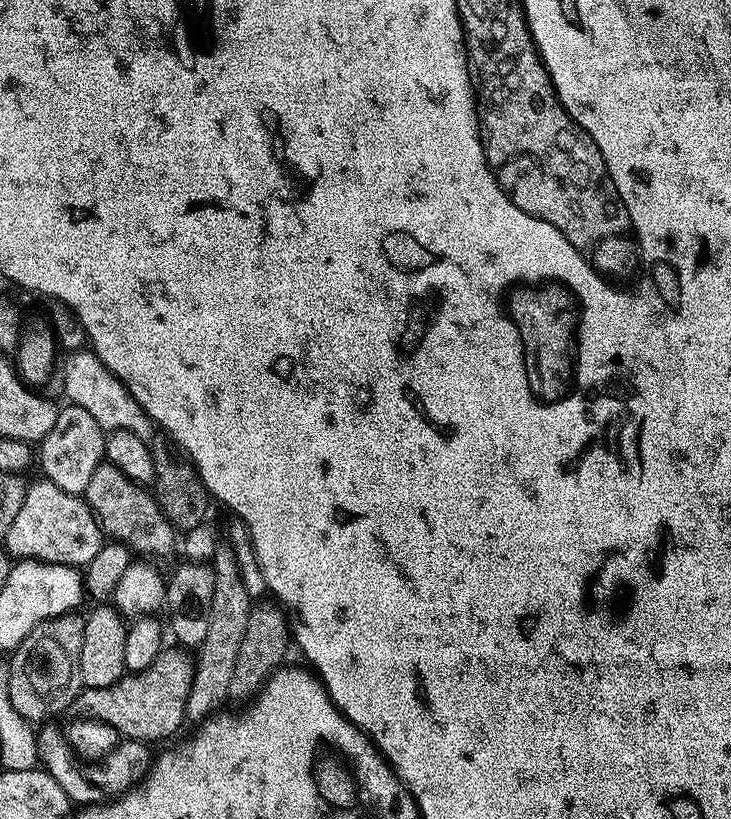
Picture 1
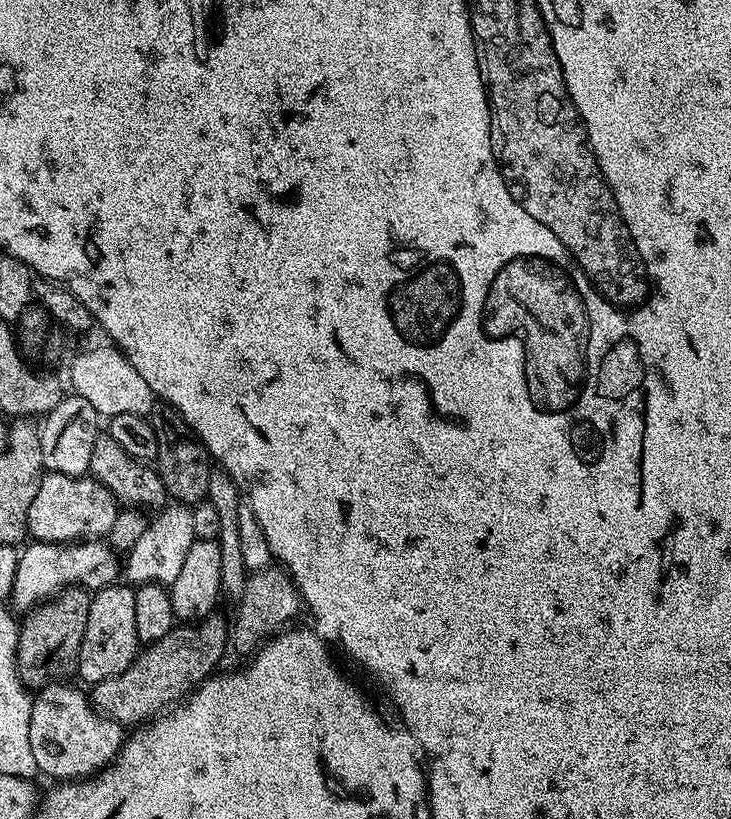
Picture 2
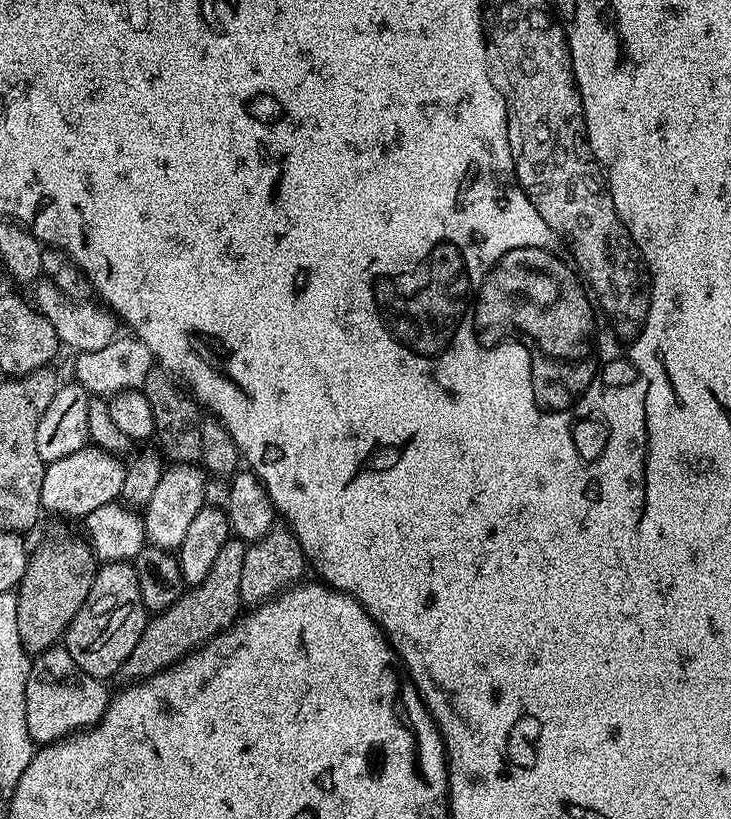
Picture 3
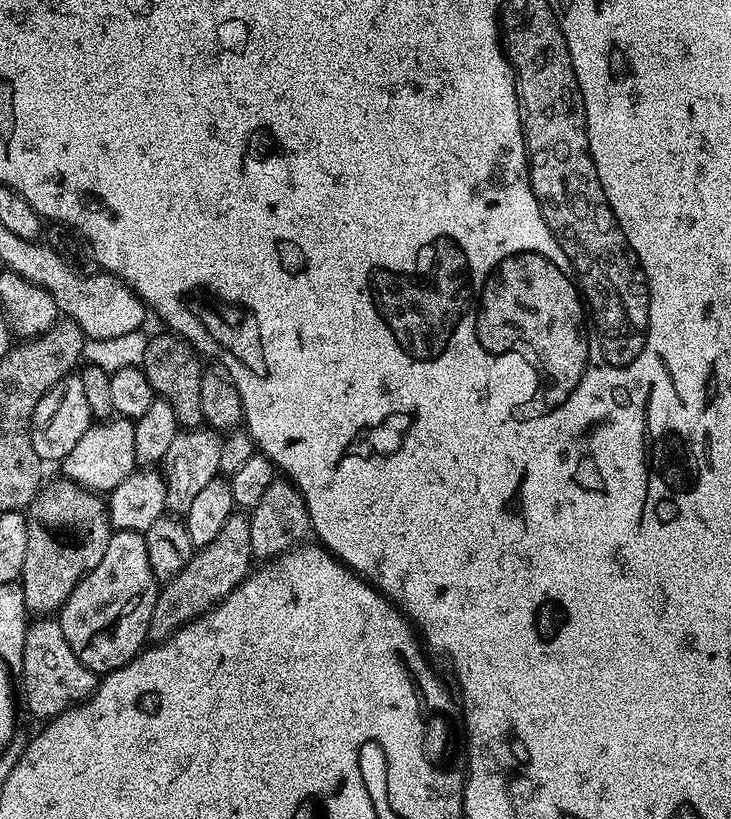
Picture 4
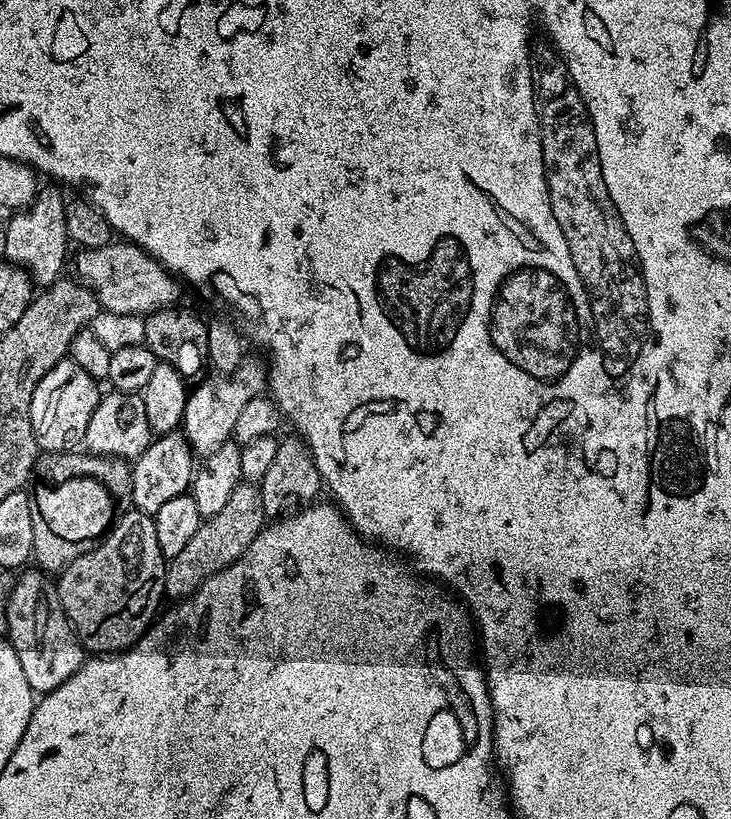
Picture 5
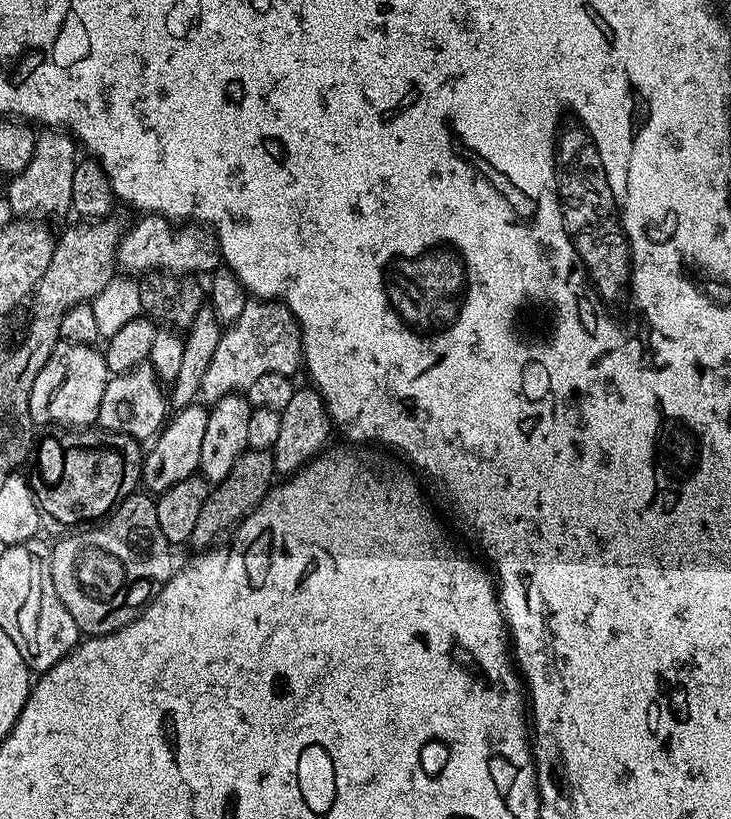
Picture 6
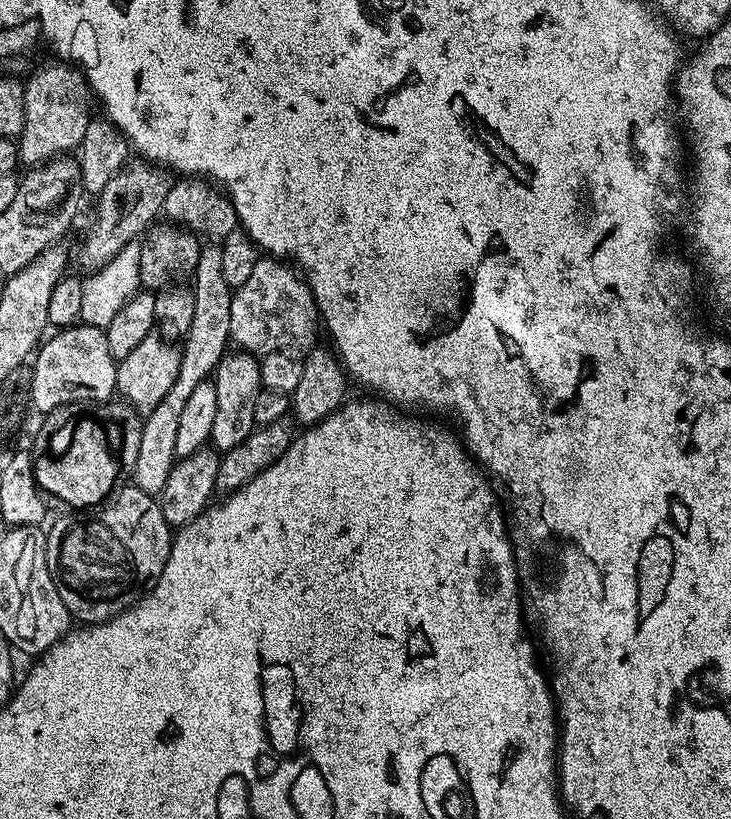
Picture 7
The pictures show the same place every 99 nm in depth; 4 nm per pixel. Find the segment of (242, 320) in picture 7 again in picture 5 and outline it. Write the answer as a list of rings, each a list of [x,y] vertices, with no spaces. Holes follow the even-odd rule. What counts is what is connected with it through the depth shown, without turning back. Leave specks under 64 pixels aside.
[[[244,362],[231,375],[216,378],[220,380],[201,379],[199,381],[201,384],[189,391],[182,431],[197,457],[206,457],[218,446],[227,443],[233,437],[235,422],[238,421],[238,414],[241,413],[246,402],[249,402],[252,396],[261,395],[266,384],[265,369],[263,367],[260,369],[256,364],[248,364]]]

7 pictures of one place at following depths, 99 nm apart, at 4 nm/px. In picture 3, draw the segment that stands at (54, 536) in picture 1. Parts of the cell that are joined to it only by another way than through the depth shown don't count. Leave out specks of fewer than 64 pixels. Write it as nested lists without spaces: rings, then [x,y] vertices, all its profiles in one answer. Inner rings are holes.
[[[85,446],[61,460],[47,461],[42,478],[40,507],[45,513],[57,512],[60,516],[87,518],[98,506],[119,501],[124,485],[126,464],[119,455],[103,452],[95,446]]]

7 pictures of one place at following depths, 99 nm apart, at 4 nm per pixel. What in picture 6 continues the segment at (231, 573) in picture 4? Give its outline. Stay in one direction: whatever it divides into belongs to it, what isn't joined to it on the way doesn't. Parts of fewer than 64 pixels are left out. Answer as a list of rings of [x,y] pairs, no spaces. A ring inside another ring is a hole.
[[[246,450],[243,452],[234,462],[234,466],[230,466],[230,474],[226,474],[221,484],[215,485],[209,491],[202,510],[198,510],[198,520],[194,522],[190,544],[193,544],[196,550],[207,549],[215,541],[212,540],[215,536],[222,535],[224,531],[227,533],[229,529],[239,524],[268,495],[270,485],[273,483],[272,476],[274,477],[274,469],[271,451]]]

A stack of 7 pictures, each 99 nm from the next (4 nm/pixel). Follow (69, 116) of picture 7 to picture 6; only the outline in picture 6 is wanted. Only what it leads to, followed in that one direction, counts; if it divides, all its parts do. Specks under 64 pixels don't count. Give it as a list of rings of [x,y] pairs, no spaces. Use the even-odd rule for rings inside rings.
[[[44,130],[36,137],[30,162],[8,181],[6,199],[13,213],[20,218],[32,218],[36,212],[56,212],[72,199],[70,186],[78,163],[78,145],[64,130]]]

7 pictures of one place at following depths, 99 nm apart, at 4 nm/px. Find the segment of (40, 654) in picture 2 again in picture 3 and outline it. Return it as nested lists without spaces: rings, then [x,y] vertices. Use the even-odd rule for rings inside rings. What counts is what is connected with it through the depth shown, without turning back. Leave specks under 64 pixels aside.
[[[56,536],[29,555],[26,574],[22,574],[20,587],[15,589],[18,638],[29,654],[45,652],[67,632],[68,623],[86,602],[90,586],[94,586],[97,567],[91,543],[76,536]]]

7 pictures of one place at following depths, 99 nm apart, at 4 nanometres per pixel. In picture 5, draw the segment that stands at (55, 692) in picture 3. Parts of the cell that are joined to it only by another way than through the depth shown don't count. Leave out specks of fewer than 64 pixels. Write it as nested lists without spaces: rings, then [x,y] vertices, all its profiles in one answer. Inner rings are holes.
[[[26,571],[19,573],[20,581],[13,586],[12,592],[7,593],[6,635],[18,654],[18,662],[22,662],[26,682],[30,682],[33,693],[43,694],[72,676],[84,663],[86,653],[72,631],[72,623],[62,610],[55,583],[43,571]]]

